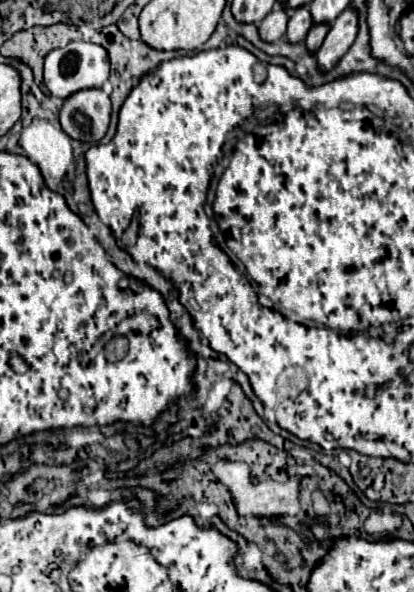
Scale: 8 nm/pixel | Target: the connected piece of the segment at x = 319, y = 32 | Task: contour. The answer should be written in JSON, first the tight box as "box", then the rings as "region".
{"box":[306,22,330,54],"region":[[[322,22],[322,24],[314,24],[312,28],[310,28],[310,32],[308,32],[308,36],[306,36],[306,46],[308,46],[308,50],[314,54],[318,48],[320,48],[320,44],[324,42],[324,38],[326,38],[326,34],[328,34],[328,28],[330,28],[330,24],[326,24],[326,22]]]}

